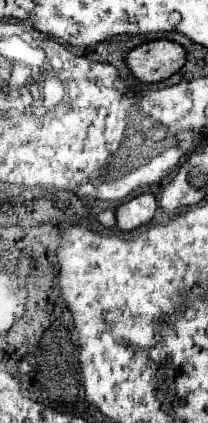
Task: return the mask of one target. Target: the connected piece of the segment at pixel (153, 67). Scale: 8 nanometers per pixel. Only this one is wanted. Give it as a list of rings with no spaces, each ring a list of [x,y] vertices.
[[[167,39],[147,41],[131,49],[125,55],[125,63],[137,81],[157,83],[185,65],[185,49]]]

